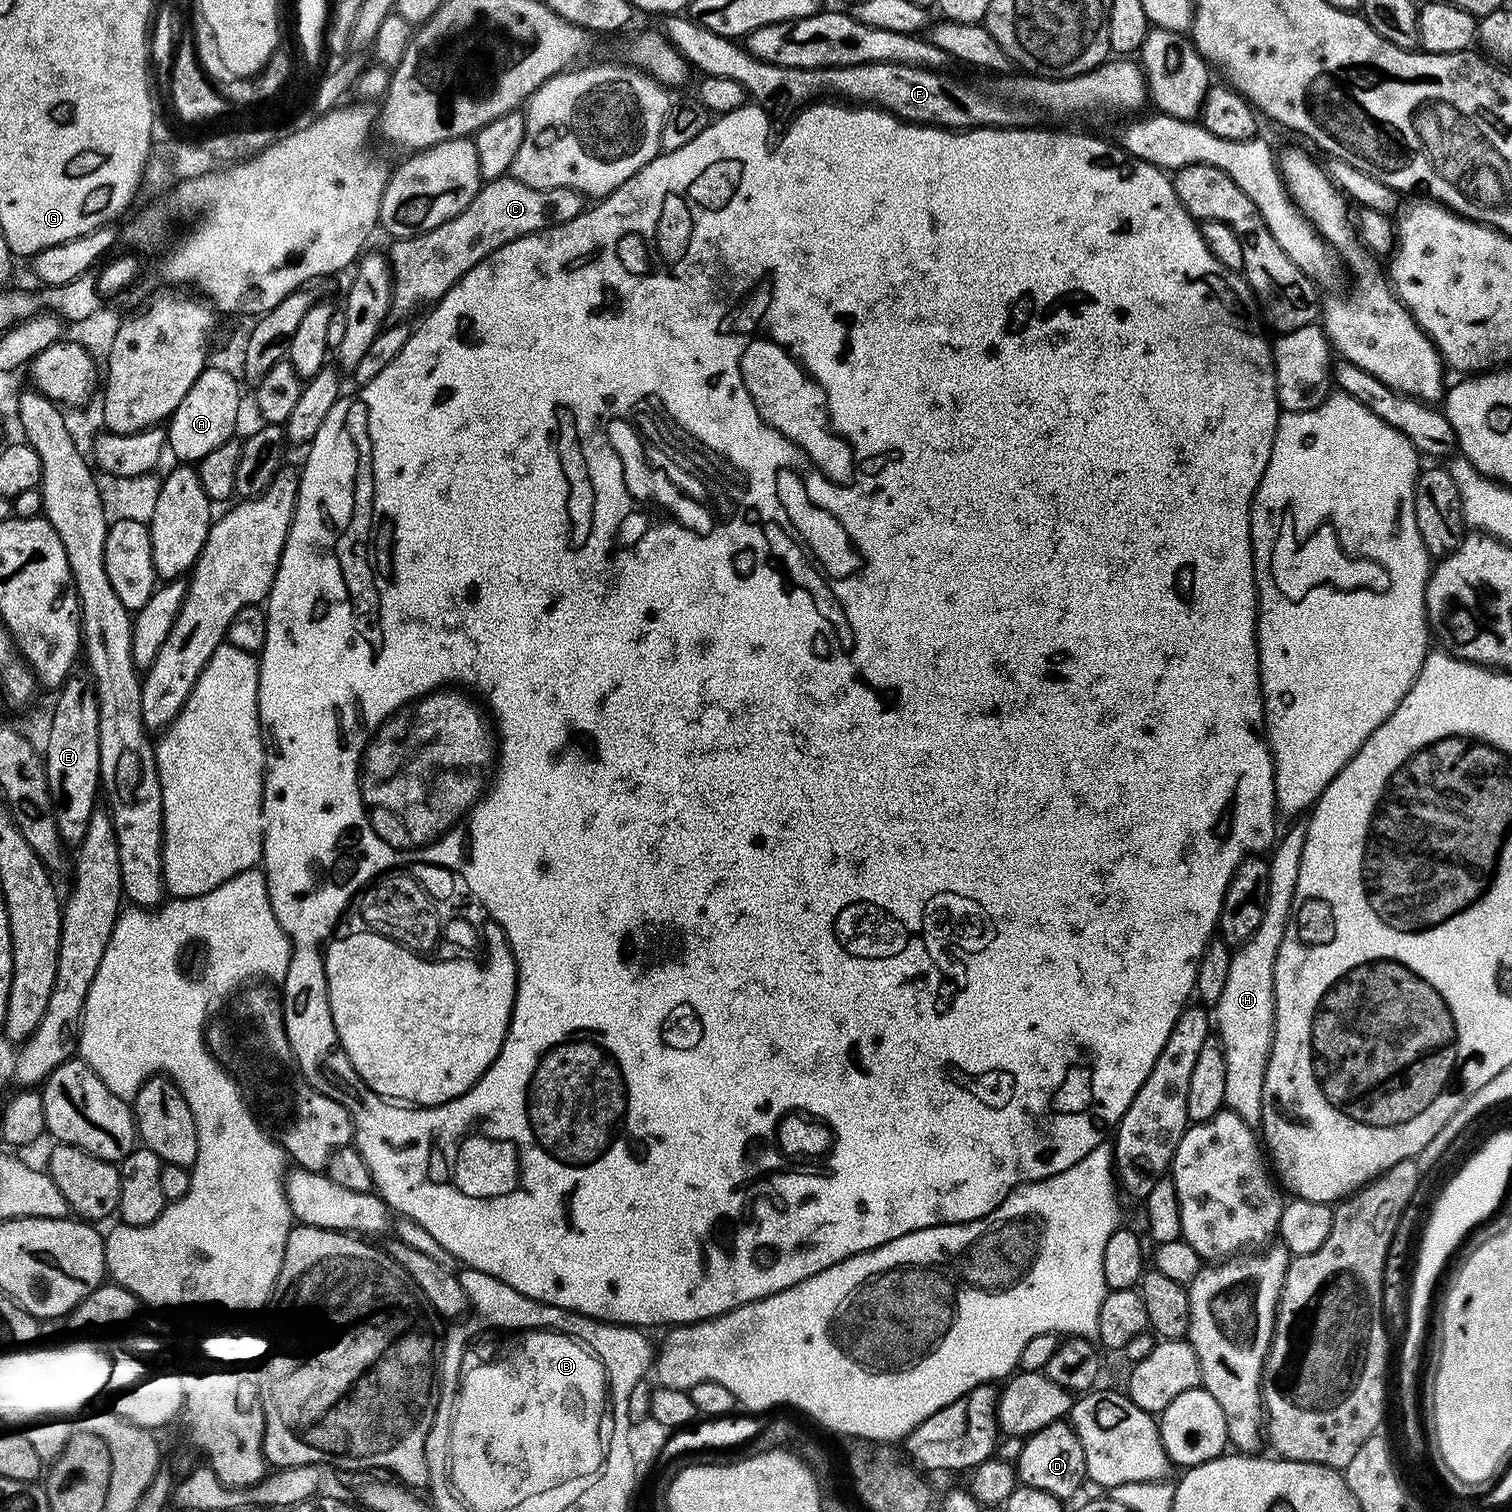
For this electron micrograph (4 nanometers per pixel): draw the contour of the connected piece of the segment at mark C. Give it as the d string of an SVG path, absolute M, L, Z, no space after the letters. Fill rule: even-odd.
M510 174L487 181L470 206L454 218L442 222L429 232L405 236L391 241L392 253L386 259L392 270L392 301L387 323L403 324L412 308L426 300L441 300L482 258L498 250L506 242L543 232L549 226L562 226L583 212L586 207L581 193L572 188L531 188Z

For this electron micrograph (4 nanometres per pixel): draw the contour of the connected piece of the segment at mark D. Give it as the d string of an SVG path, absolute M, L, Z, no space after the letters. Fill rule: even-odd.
M1057 1422L1038 1430L1035 1434L1027 1437L1020 1448L1020 1457L1014 1460L1014 1467L1019 1483L1025 1488L1037 1488L1046 1494L1057 1498L1072 1496L1083 1484L1086 1484L1088 1471L1086 1470L1086 1454L1082 1454L1082 1442L1078 1434L1072 1429L1071 1423Z

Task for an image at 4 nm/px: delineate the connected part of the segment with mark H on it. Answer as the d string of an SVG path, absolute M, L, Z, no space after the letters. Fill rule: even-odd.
M1296 823L1300 824L1294 825L1285 836L1283 833L1271 849L1262 922L1258 922L1258 930L1254 930L1251 938L1233 951L1226 986L1222 986L1222 994L1214 1005L1214 1032L1226 1058L1224 1103L1227 1111L1238 1114L1242 1122L1253 1126L1260 1124L1262 1086L1266 1078L1268 1055L1272 1049L1272 1031L1276 1029L1274 962L1278 958L1278 946L1282 946L1282 938L1286 934L1308 833L1307 823Z

